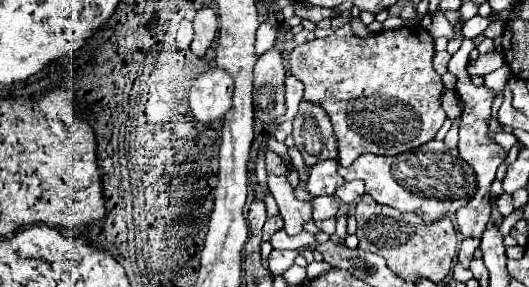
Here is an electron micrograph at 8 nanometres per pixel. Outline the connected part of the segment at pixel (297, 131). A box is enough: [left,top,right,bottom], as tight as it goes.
[292,101,336,167]

